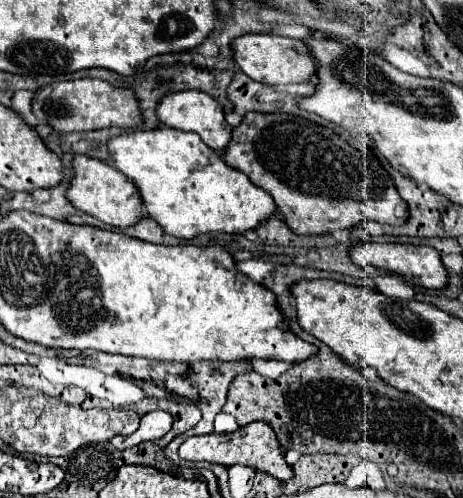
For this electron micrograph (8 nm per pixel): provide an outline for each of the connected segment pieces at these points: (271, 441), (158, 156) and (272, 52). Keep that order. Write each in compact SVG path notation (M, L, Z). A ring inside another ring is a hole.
M262 421L240 427L238 431L228 433L228 435L208 433L208 435L200 435L200 437L190 437L180 445L178 455L186 461L208 461L208 463L218 463L224 467L248 465L248 467L252 467L256 471L264 471L280 481L288 481L292 477L292 469L284 461L284 455L280 451L280 443L278 443L272 427Z
M166 125L122 133L108 141L112 167L136 185L144 211L166 233L192 239L200 233L244 233L258 227L274 213L274 201L266 191L250 183L244 173L228 167L220 155L194 133Z
M248 33L232 41L232 53L236 65L254 81L276 85L276 83L304 83L314 77L314 61L310 59L308 47L290 37L280 37L272 33Z

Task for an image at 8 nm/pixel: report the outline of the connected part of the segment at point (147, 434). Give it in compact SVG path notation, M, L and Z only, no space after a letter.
M152 411L152 413L146 413L142 419L140 419L140 427L132 433L132 435L116 435L110 439L110 445L116 447L118 451L122 449L130 449L138 443L144 443L144 441L158 441L160 437L164 437L172 427L172 415L166 413L166 411Z

